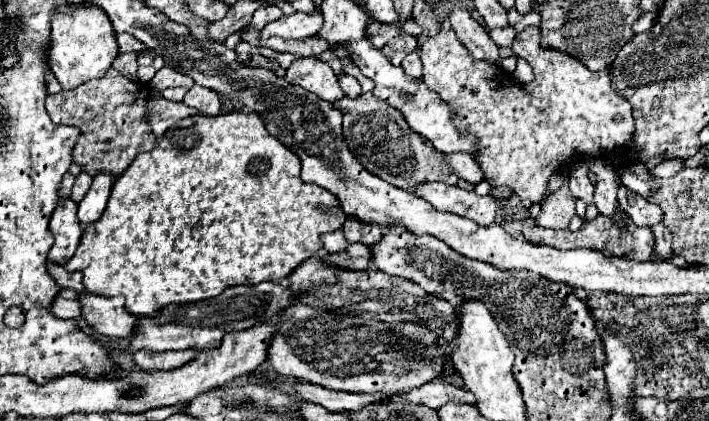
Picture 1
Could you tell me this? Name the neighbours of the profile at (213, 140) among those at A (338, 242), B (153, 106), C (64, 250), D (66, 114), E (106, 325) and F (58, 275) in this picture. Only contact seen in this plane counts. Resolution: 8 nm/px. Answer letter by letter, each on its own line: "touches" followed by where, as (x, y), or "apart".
A: touches (326, 232)
B: touches (176, 122)
C: touches (77, 247)
D: touches (136, 155)
E: touches (111, 297)
F: touches (76, 270)

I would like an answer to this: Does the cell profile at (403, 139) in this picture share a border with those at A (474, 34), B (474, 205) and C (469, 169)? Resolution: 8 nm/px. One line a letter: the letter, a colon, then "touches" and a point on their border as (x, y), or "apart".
A: apart
B: touches (433, 181)
C: touches (449, 165)

